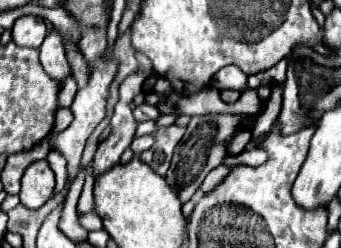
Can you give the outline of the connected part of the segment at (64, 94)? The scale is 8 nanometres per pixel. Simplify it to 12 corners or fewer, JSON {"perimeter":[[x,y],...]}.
{"perimeter":[[68,76],[60,84],[58,108],[68,108],[76,94],[76,82]]}

